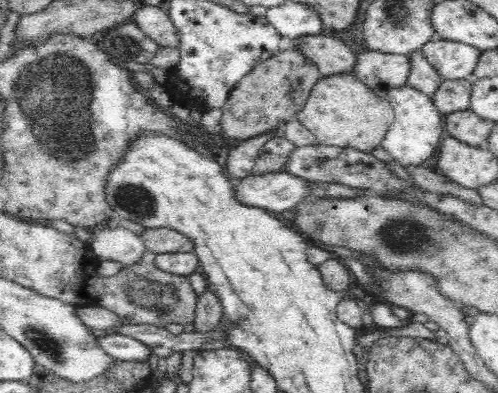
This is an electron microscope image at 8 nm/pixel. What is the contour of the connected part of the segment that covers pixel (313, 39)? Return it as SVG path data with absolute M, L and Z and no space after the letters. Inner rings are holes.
M317 34L295 39L298 50L316 64L321 76L354 72L358 54L342 39Z

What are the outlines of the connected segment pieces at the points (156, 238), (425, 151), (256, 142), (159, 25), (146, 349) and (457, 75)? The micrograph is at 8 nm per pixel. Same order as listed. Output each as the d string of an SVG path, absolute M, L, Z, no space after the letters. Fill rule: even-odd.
M145 228L141 237L155 256L164 252L193 252L195 245L191 238L172 228Z
M400 86L387 92L385 99L393 108L395 117L381 142L382 148L402 166L420 166L440 146L445 133L440 124L442 116L433 103L433 97L412 86Z
M272 130L253 136L243 142L238 142L236 146L232 147L227 159L228 180L237 183L251 174L260 148L273 137L275 131Z
M140 4L132 21L162 48L179 48L180 35L168 13L159 7Z
M119 333L100 336L96 338L96 343L108 356L121 361L146 361L150 353L153 353L151 348L140 340Z
M439 37L424 44L421 51L438 74L450 80L471 78L482 54L470 44Z

